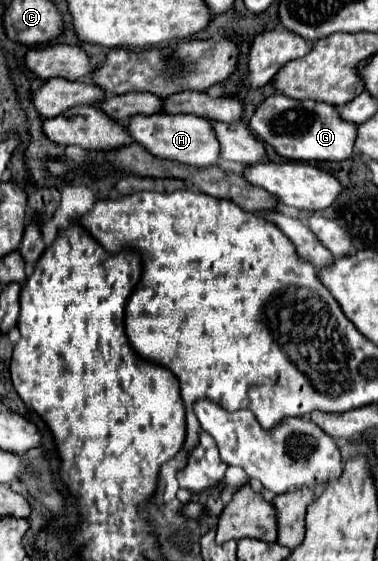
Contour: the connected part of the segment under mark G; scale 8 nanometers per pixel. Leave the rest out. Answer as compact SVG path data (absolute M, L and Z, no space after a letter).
M284 95L266 97L250 117L252 133L276 155L296 161L342 161L352 155L356 125L342 121L336 107L322 101L296 101Z

